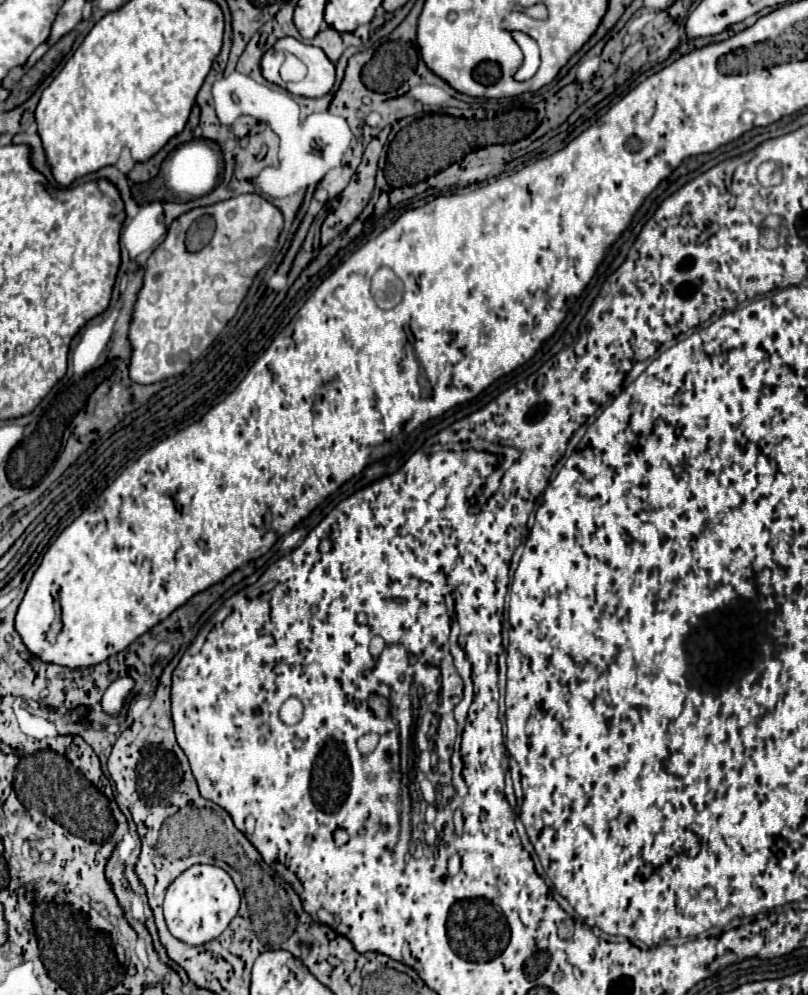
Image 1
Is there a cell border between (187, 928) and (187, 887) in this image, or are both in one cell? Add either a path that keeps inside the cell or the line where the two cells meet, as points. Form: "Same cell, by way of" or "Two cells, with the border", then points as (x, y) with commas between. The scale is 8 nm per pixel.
Same cell, by way of (189, 896)

